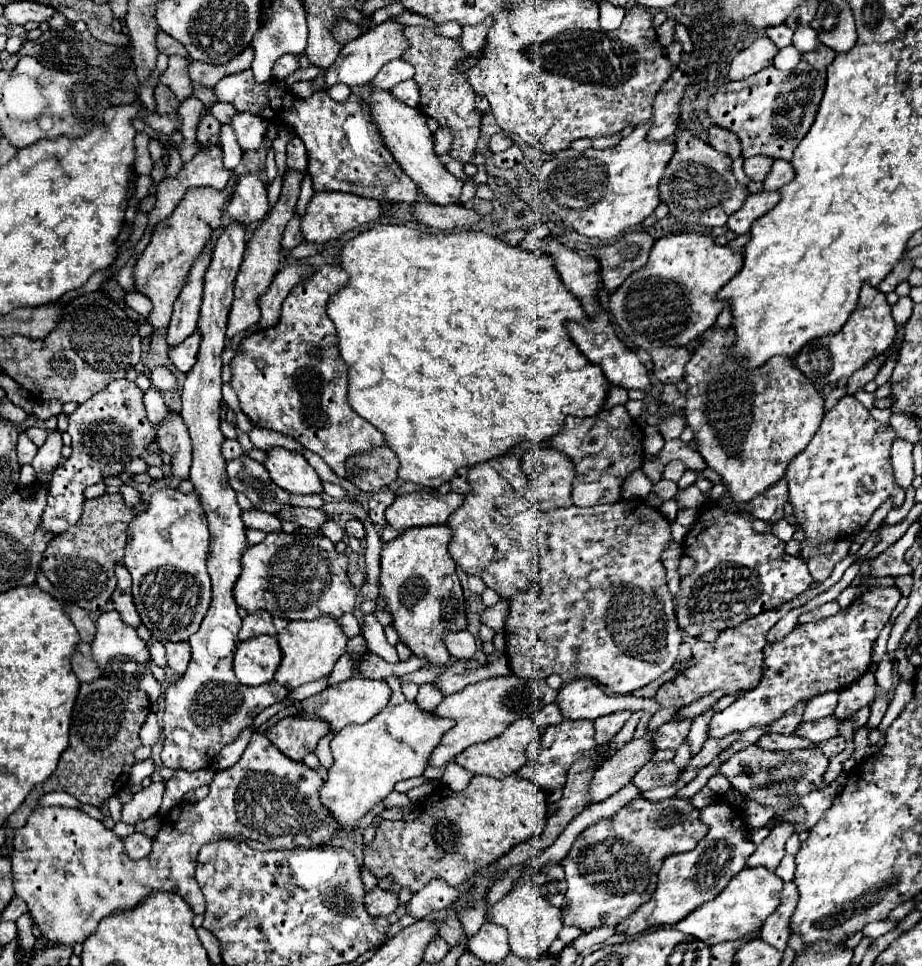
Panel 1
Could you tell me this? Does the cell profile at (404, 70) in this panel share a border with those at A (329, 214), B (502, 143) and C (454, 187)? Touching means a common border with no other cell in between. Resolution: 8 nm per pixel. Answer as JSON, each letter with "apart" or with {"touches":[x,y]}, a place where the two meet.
{"A":"apart","B":"apart","C":{"touches":[379,89]}}

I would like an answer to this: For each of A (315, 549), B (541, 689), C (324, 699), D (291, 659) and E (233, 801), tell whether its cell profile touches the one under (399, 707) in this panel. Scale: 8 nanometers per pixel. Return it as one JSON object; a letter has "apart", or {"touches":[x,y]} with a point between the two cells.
{"A":"apart","B":{"touches":[442,734]},"C":{"touches":[373,715]},"D":"apart","E":{"touches":[326,808]}}

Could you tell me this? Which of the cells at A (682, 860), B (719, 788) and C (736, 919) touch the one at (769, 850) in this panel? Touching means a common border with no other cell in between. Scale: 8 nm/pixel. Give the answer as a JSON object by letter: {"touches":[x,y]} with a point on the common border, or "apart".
{"A":{"touches":[750,855]},"B":"apart","C":{"touches":[760,866]}}

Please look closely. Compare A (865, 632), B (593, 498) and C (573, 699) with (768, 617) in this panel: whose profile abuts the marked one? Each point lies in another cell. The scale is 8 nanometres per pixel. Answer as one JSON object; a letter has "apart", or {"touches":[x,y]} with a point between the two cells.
{"A":{"touches":[761,666]},"B":"apart","C":{"touches":[657,701]}}

